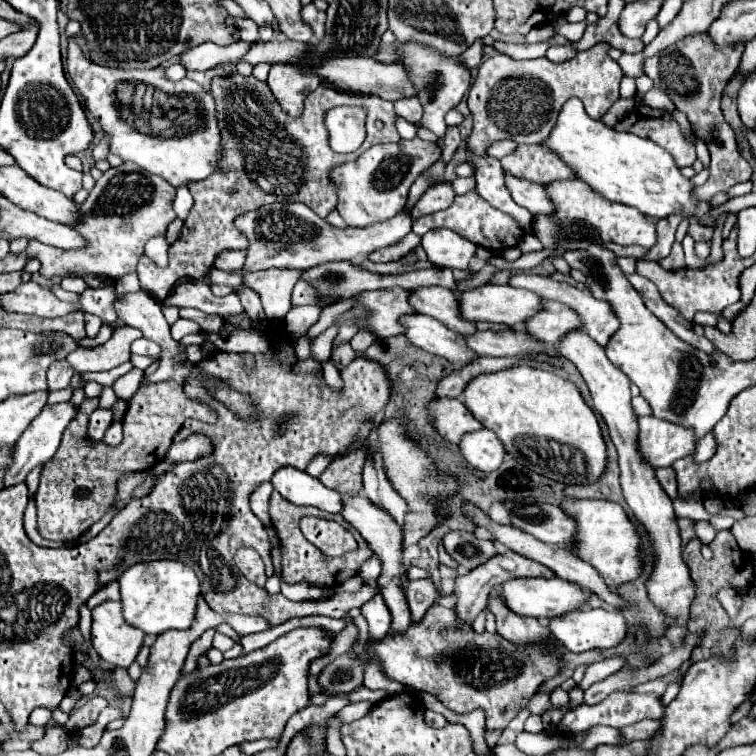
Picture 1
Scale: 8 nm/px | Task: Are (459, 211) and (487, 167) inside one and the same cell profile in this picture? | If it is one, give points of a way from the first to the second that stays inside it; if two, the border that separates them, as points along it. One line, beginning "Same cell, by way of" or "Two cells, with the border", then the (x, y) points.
Two cells, with the border (475, 192), (487, 201), (489, 205), (511, 216), (523, 230), (523, 234)

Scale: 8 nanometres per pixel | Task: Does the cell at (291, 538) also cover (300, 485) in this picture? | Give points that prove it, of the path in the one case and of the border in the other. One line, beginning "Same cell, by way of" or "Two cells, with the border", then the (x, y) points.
Two cells, with the border (273, 490), (277, 490), (292, 504), (303, 507), (316, 507), (332, 514), (340, 513)

